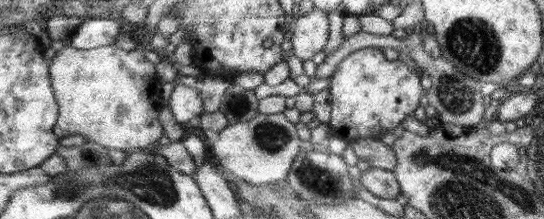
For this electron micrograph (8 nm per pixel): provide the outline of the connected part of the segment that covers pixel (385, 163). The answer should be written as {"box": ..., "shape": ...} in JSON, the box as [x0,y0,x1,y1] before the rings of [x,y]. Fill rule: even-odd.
{"box":[349,137,397,171],"shape":[[[362,137],[349,141],[349,145],[352,146],[357,158],[368,162],[370,166],[395,171],[397,163],[394,151],[380,138]]]}

